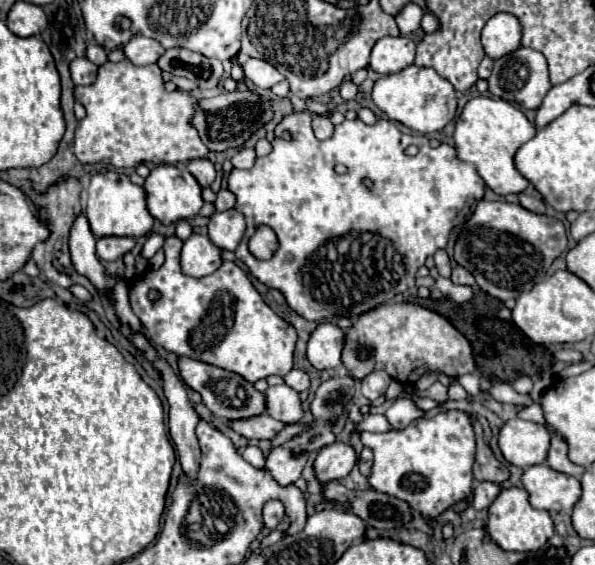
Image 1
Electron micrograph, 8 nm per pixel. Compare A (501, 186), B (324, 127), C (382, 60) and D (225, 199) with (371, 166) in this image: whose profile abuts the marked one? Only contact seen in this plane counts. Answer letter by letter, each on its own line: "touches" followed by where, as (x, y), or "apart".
A: touches (472, 164)
B: touches (314, 133)
C: apart
D: touches (234, 196)

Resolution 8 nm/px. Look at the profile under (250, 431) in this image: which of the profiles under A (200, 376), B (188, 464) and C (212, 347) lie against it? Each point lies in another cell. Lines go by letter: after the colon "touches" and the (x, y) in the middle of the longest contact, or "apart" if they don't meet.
A: touches (247, 418)
B: apart
C: apart

